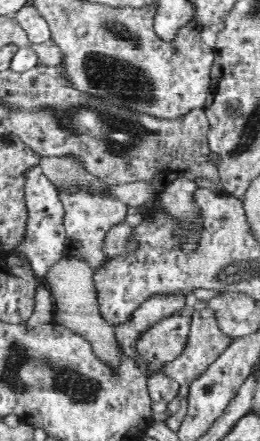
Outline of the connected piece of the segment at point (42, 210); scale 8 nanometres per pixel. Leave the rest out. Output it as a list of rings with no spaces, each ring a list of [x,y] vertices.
[[[39,164],[25,171],[25,178],[27,181],[25,181],[24,196],[29,215],[29,227],[26,229],[24,240],[17,244],[17,249],[24,249],[29,256],[30,264],[33,265],[34,273],[43,276],[54,263],[65,257],[64,207],[58,198],[58,191],[43,174]]]

